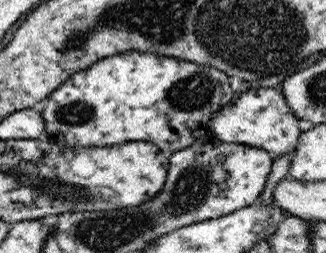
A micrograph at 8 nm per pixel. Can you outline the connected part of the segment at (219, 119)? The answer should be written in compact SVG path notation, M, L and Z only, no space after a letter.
M280 85L278 87L259 87L258 89L244 89L242 92L239 92L239 97L237 97L235 101L217 111L217 113L211 117L210 131L215 134L221 142L259 147L276 158L285 153L291 153L293 149L297 150L301 132L298 128L298 122L299 118L291 111L291 107L287 105L285 95L283 95L283 89L281 89Z

